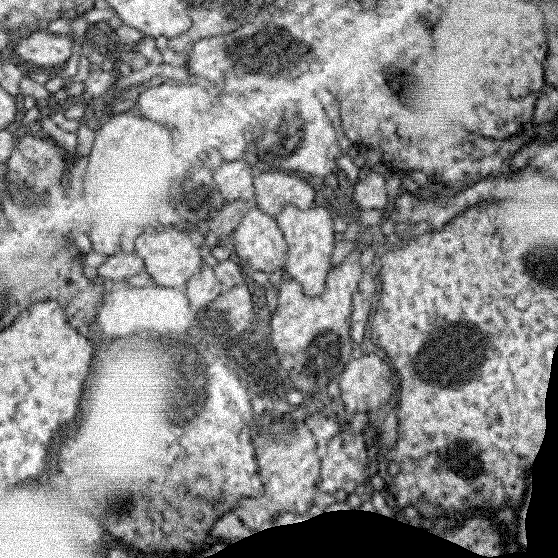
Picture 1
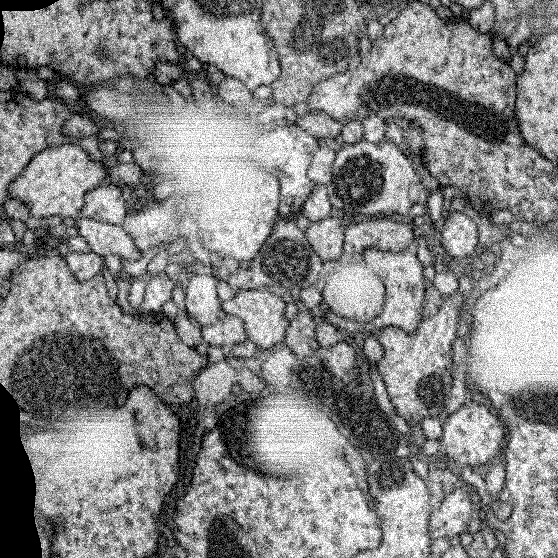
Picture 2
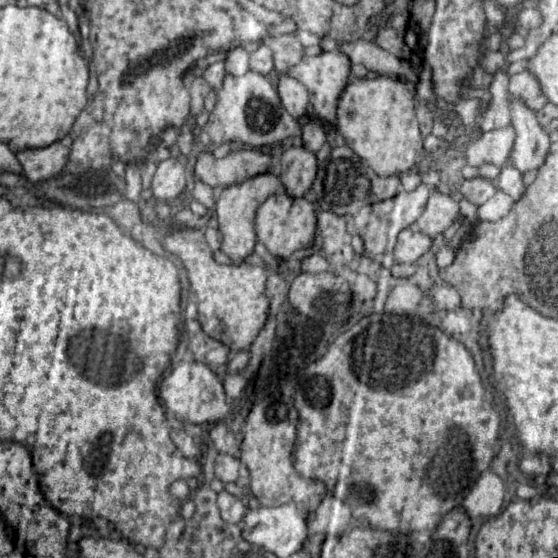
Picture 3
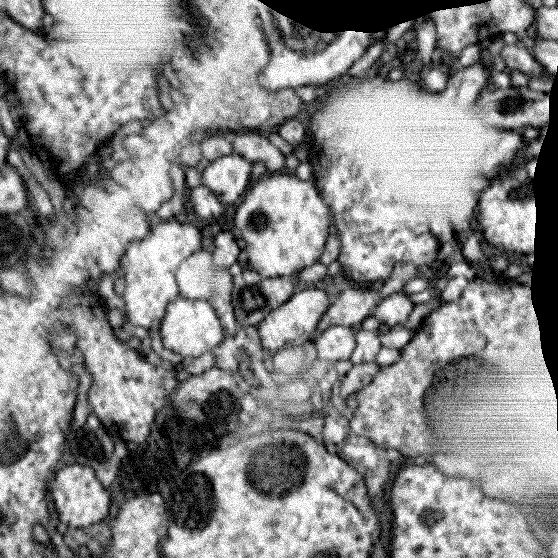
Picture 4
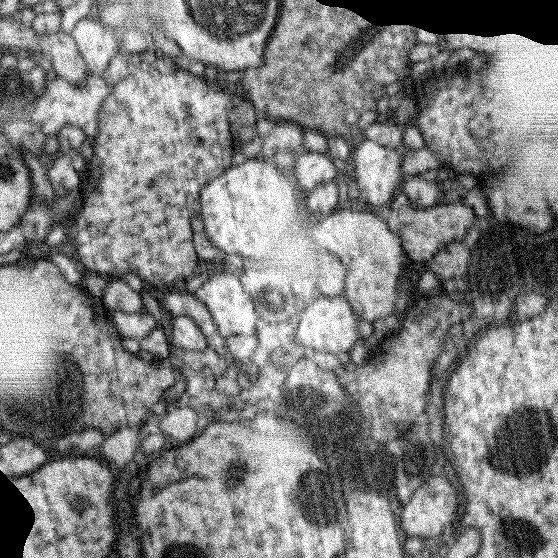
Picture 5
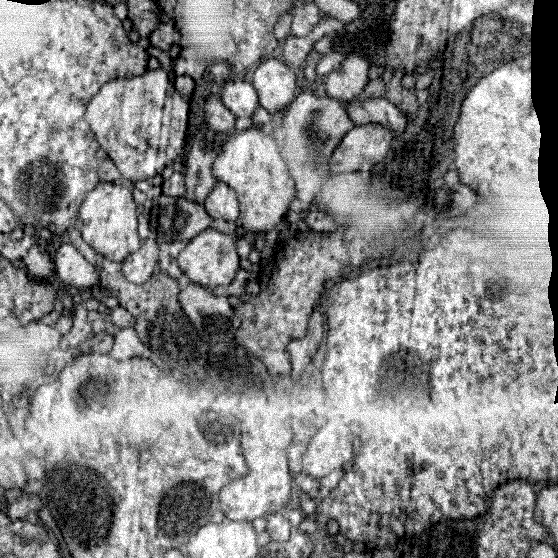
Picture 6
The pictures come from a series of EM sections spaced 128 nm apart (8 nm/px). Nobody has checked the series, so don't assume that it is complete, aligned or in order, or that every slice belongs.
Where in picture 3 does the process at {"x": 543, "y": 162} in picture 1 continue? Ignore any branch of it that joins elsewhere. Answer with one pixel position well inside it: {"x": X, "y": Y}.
{"x": 40, "y": 164}

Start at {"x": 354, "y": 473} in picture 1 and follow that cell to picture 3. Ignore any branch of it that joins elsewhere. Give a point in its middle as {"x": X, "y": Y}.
{"x": 228, "y": 470}

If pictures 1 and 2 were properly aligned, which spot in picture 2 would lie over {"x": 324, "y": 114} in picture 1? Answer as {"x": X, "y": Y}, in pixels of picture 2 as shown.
{"x": 406, "y": 165}

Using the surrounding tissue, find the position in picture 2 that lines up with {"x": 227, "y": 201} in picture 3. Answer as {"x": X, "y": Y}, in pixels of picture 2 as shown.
{"x": 406, "y": 258}

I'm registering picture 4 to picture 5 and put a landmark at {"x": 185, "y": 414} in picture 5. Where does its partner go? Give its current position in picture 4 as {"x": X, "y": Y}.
{"x": 331, "y": 425}

